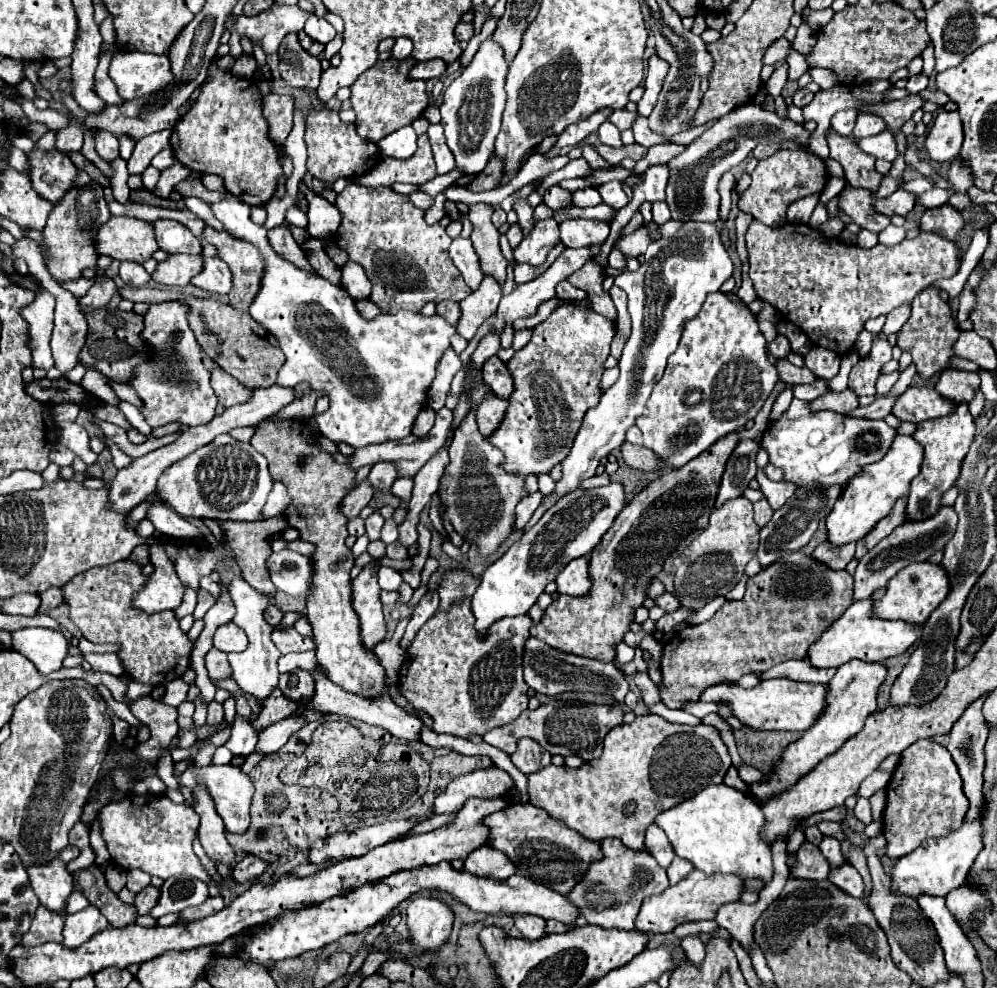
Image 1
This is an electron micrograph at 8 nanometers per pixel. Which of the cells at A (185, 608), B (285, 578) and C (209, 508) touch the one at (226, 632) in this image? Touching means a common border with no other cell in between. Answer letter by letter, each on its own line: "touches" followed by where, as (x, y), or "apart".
A: apart
B: apart
C: apart

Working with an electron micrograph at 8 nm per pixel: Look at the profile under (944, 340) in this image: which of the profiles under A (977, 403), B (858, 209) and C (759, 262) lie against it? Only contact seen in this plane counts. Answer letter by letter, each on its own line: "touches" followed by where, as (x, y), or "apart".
A: apart
B: apart
C: touches (921, 290)

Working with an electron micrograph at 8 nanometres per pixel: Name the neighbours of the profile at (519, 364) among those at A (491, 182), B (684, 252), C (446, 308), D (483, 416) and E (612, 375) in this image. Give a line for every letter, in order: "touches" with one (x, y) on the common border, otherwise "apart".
A: apart
B: touches (579, 427)
C: apart
D: touches (502, 421)
E: touches (600, 380)

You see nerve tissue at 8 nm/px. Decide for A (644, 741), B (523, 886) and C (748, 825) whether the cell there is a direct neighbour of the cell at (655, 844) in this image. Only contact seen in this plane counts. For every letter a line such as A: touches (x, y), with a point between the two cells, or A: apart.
A: touches (644, 834)
B: apart
C: touches (667, 838)

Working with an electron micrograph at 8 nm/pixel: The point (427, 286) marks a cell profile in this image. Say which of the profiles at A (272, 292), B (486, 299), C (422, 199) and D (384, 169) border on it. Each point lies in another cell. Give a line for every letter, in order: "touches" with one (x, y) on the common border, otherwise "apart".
A: touches (400, 310)
B: touches (465, 297)
C: touches (415, 205)
D: touches (370, 185)

